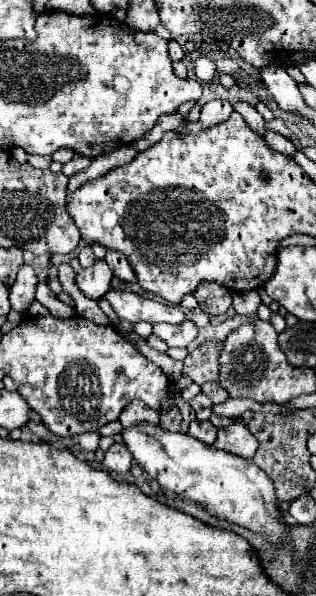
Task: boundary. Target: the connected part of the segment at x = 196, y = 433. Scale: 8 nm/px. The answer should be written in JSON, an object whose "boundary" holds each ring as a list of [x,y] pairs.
{"boundary":[[[194,419],[192,423],[190,423],[190,429],[188,429],[188,433],[192,435],[192,437],[196,437],[198,441],[202,441],[202,443],[206,443],[206,445],[212,445],[214,441],[216,441],[216,427],[210,423],[210,421],[198,421],[198,419]]]}

